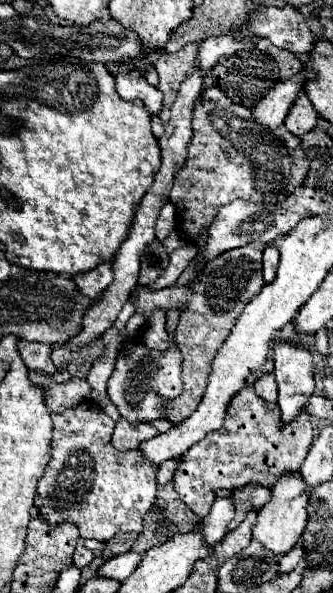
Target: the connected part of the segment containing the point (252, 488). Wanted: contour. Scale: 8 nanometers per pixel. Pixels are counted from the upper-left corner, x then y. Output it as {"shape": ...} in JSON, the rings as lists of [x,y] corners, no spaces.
{"shape":[[[247,484],[243,488],[233,490],[231,500],[235,506],[235,518],[233,522],[229,522],[227,528],[229,530],[237,528],[249,510],[259,510],[269,498],[271,498],[271,486],[263,486],[263,484]]]}

